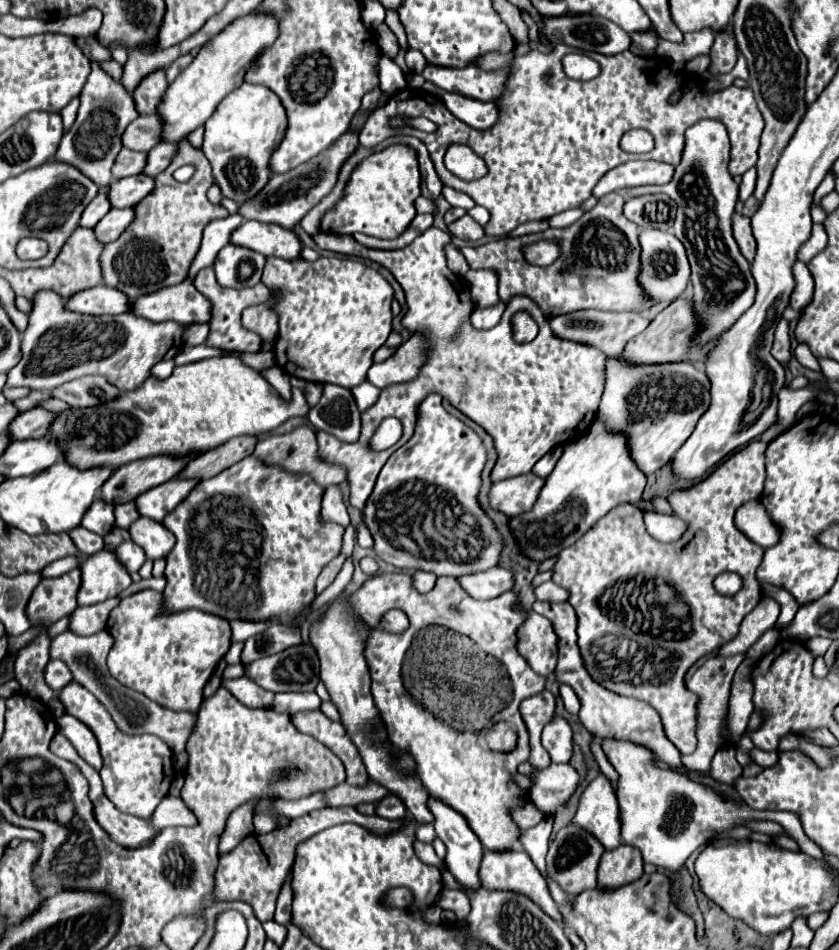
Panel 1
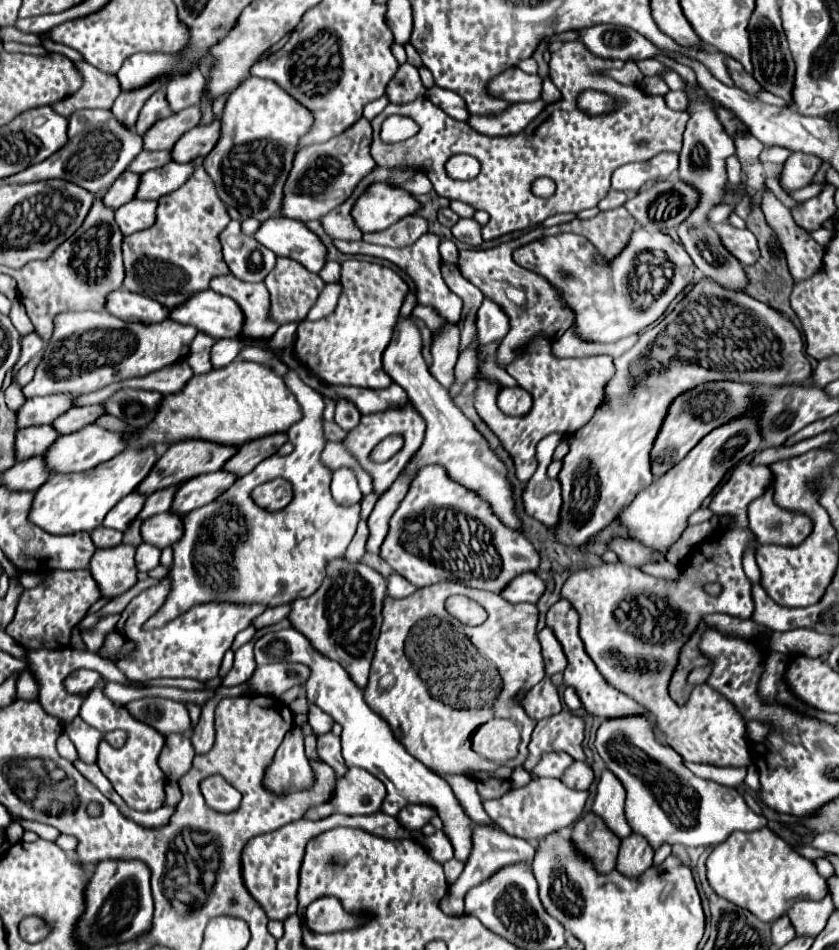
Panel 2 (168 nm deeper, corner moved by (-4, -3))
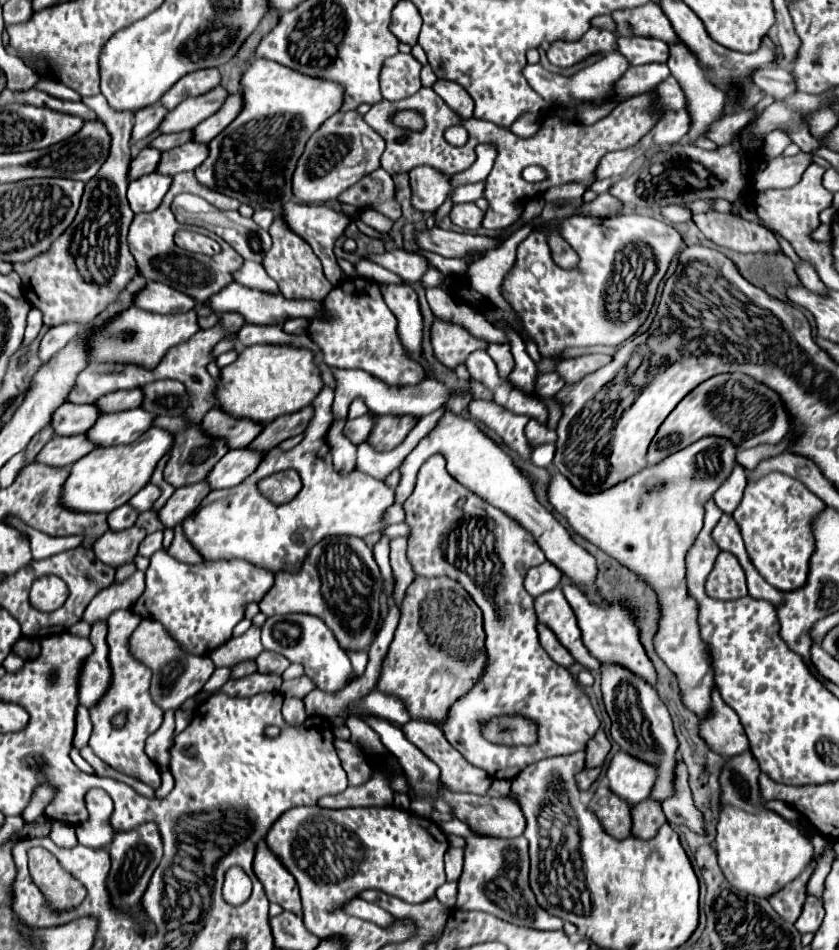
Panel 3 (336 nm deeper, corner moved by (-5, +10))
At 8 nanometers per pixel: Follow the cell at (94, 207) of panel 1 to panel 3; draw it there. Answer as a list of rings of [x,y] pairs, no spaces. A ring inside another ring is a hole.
[[[151,146],[143,148],[143,150],[139,152],[139,156],[137,156],[137,158],[131,162],[131,166],[129,166],[129,178],[135,180],[135,178],[141,178],[143,174],[155,172],[159,160],[161,160],[161,152],[159,152],[159,150],[153,150]]]

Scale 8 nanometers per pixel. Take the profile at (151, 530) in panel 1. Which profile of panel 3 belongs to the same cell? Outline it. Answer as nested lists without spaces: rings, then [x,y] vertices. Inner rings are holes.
[[[203,480],[197,484],[189,484],[183,488],[177,488],[175,494],[169,498],[169,502],[161,508],[159,518],[167,528],[173,528],[181,524],[197,506],[203,502],[203,498],[211,492],[211,486]]]

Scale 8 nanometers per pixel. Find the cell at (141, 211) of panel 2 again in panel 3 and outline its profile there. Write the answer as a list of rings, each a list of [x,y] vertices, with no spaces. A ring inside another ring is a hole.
[[[159,172],[145,174],[137,180],[131,180],[129,190],[127,190],[127,200],[131,204],[131,210],[135,214],[155,210],[161,204],[163,196],[167,194],[171,180],[173,180],[171,176],[165,176]]]

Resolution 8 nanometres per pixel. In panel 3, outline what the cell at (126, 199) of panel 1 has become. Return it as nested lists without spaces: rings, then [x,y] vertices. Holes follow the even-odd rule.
[[[187,142],[183,146],[177,146],[173,150],[163,152],[163,158],[159,162],[157,172],[161,174],[169,174],[175,176],[179,172],[187,172],[187,170],[195,170],[199,164],[203,164],[203,160],[209,156],[209,148],[207,144],[197,144],[197,142]]]

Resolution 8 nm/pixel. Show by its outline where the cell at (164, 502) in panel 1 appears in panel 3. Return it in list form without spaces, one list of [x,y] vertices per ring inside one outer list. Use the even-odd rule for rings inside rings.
[[[251,448],[229,450],[211,470],[211,474],[207,476],[207,482],[211,484],[211,488],[237,486],[239,482],[243,482],[249,474],[257,470],[263,456],[265,456],[263,452],[257,452]]]

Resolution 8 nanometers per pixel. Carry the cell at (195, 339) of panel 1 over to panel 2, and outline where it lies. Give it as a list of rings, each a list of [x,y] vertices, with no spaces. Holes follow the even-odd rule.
[[[218,339],[210,351],[212,367],[224,367],[224,365],[232,363],[246,345],[248,343],[240,341],[240,339]]]

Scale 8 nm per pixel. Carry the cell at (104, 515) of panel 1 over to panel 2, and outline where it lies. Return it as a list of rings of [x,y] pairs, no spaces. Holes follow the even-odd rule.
[[[140,493],[126,495],[122,501],[116,503],[116,507],[112,507],[112,511],[108,511],[102,525],[108,527],[108,529],[126,531],[128,525],[136,519],[142,505],[144,505],[144,495],[140,495]]]

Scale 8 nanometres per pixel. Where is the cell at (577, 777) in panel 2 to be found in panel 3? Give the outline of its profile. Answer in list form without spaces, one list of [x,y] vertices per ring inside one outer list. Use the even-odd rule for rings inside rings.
[[[599,730],[591,740],[589,740],[589,744],[587,744],[587,748],[585,748],[585,752],[587,752],[587,768],[595,768],[595,766],[601,766],[603,764],[603,760],[605,760],[605,756],[609,754],[609,750],[611,750],[611,742],[609,742],[609,738],[607,738],[607,734],[603,732],[603,730]]]

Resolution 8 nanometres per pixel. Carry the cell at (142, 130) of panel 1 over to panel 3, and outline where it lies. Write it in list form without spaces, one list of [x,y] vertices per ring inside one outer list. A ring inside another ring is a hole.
[[[217,86],[207,94],[201,94],[197,98],[187,98],[173,112],[167,114],[167,118],[161,122],[159,130],[167,134],[167,132],[195,128],[199,122],[203,122],[205,118],[215,114],[223,106],[227,96],[229,96],[229,92],[223,86]]]

